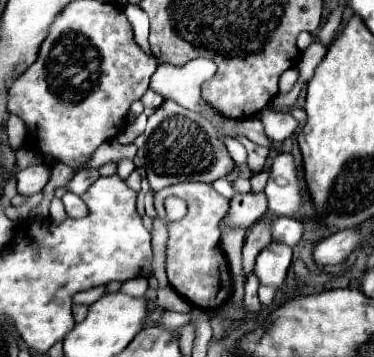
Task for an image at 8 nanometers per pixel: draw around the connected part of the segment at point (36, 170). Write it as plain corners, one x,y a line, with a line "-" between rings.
45,163
31,165
17,173
17,189
21,195
35,195
41,193
47,181
51,179
51,167

